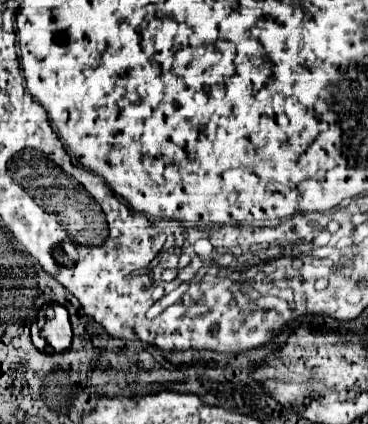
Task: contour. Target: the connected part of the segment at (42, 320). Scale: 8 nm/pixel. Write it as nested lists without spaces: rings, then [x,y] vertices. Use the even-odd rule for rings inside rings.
[[[46,303],[32,323],[32,343],[42,353],[60,353],[72,343],[72,327],[66,307],[60,303]]]

